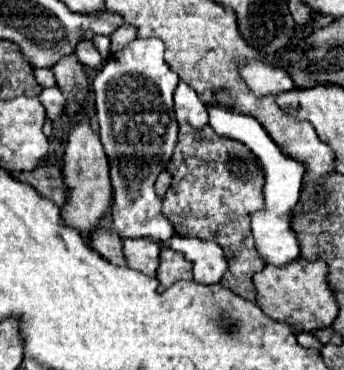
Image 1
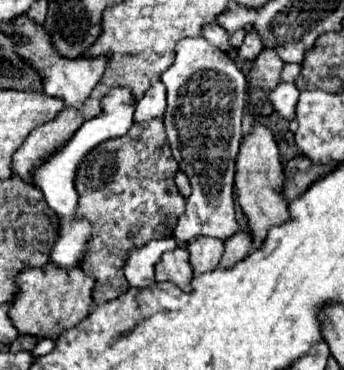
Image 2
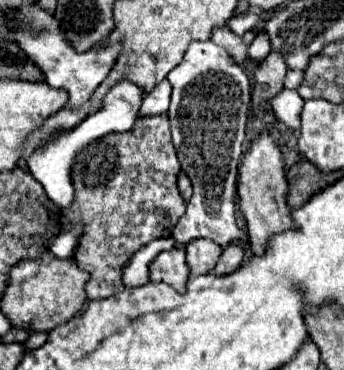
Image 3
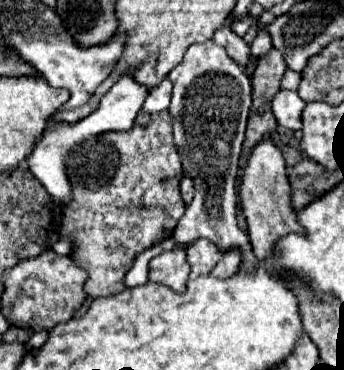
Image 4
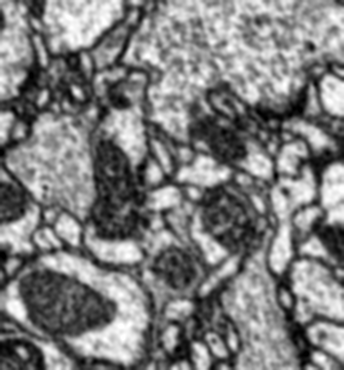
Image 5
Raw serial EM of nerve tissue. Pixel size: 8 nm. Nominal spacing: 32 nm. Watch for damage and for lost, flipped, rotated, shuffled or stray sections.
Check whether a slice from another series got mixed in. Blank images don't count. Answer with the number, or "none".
5

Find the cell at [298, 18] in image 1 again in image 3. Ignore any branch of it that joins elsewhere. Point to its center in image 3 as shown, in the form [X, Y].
[48, 1]

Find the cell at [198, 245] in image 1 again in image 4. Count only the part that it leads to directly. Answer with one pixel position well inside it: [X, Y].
[139, 272]

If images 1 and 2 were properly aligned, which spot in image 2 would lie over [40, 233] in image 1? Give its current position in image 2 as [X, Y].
[305, 226]

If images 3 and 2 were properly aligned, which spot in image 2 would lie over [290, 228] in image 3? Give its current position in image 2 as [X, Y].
[292, 222]

